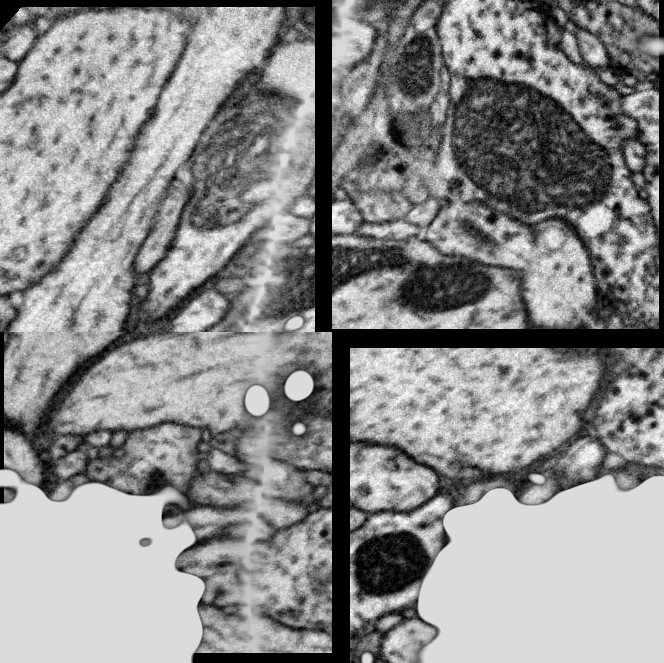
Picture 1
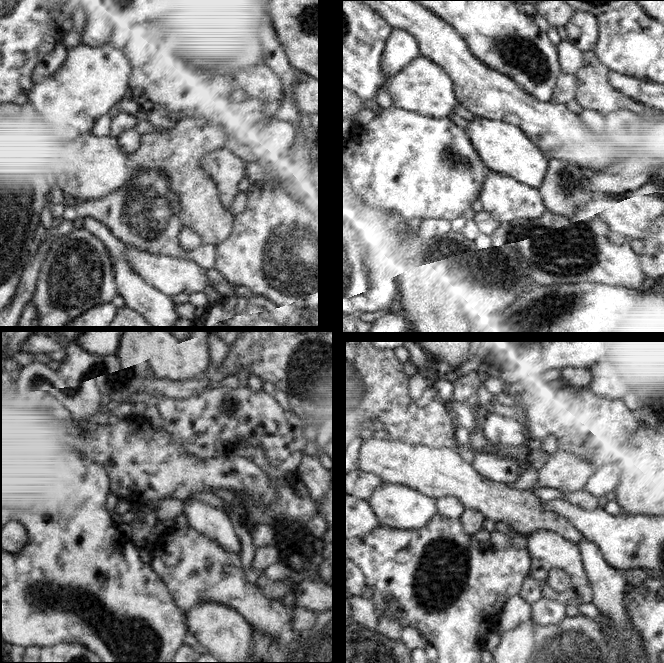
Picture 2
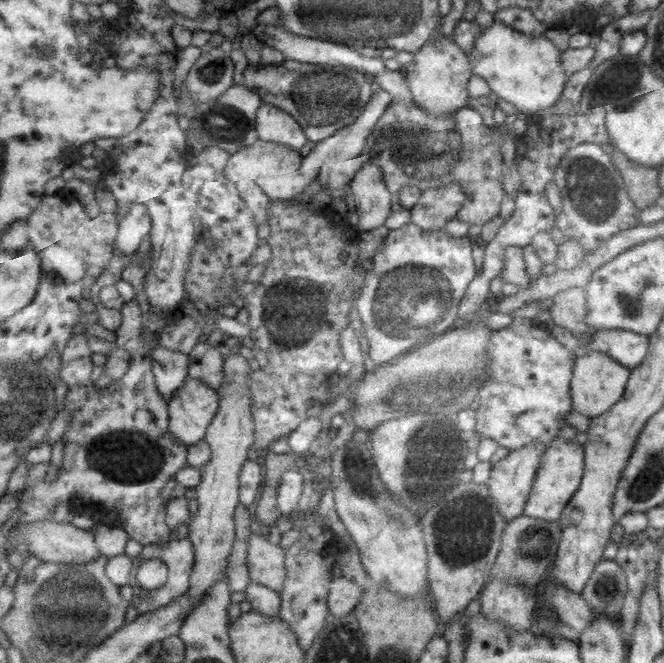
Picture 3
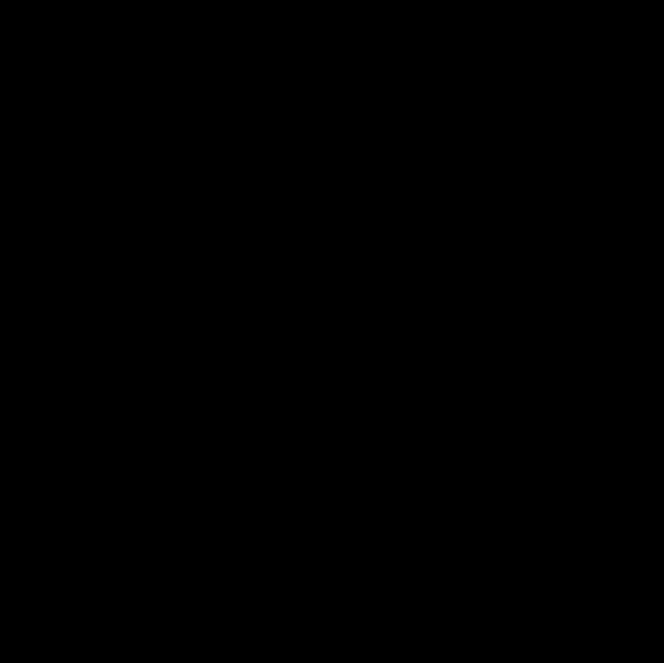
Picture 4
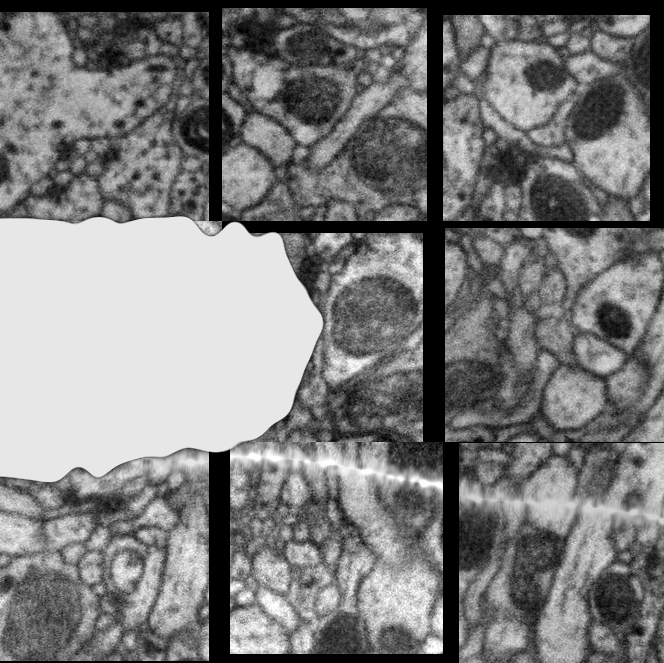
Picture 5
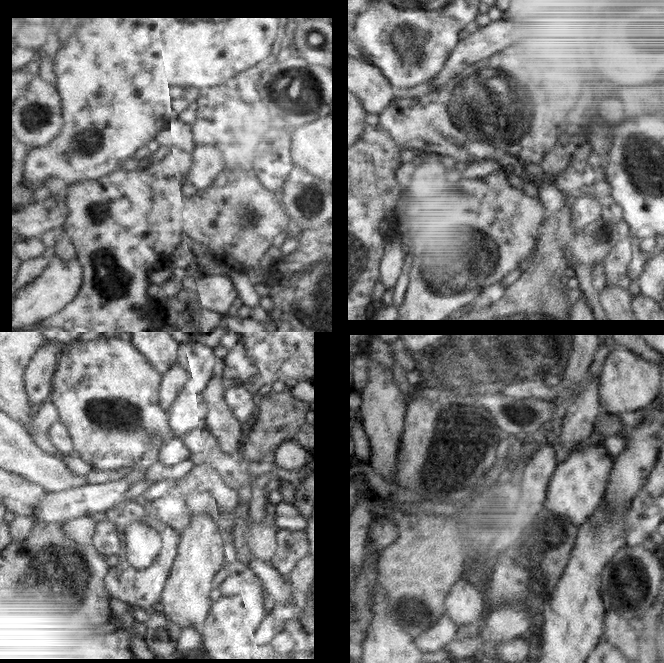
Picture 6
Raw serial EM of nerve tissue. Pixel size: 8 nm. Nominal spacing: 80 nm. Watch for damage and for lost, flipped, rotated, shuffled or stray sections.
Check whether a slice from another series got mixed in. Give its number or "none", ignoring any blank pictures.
1

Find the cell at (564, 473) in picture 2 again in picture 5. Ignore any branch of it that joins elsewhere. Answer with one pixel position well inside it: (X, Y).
(275, 573)

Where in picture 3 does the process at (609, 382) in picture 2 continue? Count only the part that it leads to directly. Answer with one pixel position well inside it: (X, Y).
(345, 595)

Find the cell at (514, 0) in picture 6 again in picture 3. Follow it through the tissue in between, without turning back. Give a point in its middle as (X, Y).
(439, 75)

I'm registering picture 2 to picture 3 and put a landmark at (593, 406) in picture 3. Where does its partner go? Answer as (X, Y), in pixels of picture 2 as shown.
(449, 102)

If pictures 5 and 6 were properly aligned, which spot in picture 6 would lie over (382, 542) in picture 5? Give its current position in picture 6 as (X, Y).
(408, 516)

